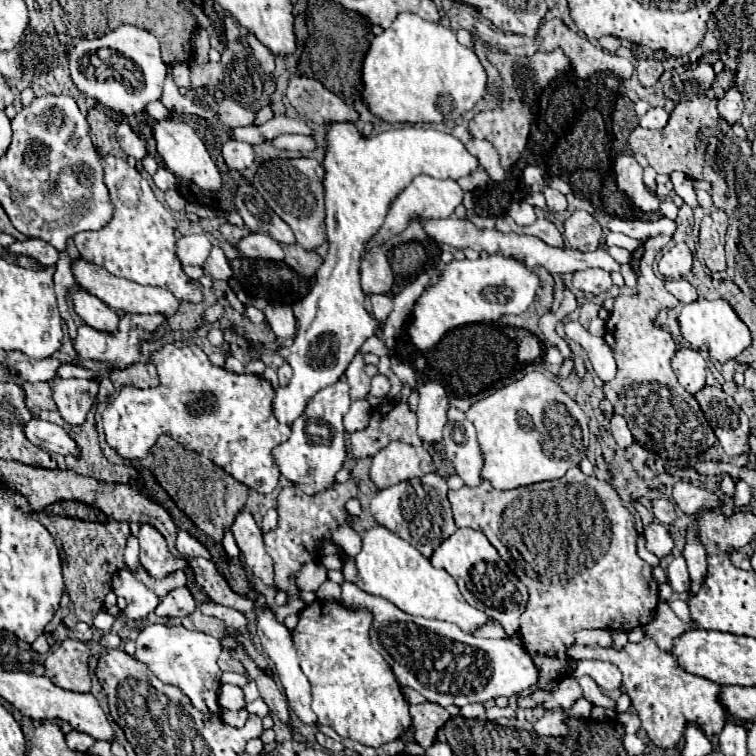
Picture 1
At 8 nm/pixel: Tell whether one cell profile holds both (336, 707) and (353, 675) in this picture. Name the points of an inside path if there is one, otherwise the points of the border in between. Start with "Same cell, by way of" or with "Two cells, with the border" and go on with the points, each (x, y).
Same cell, by way of (345, 693)

